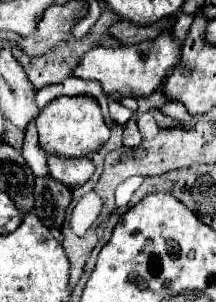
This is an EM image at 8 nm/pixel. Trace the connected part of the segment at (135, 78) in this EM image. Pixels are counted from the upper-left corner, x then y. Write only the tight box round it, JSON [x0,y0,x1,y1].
[73,26,181,98]

